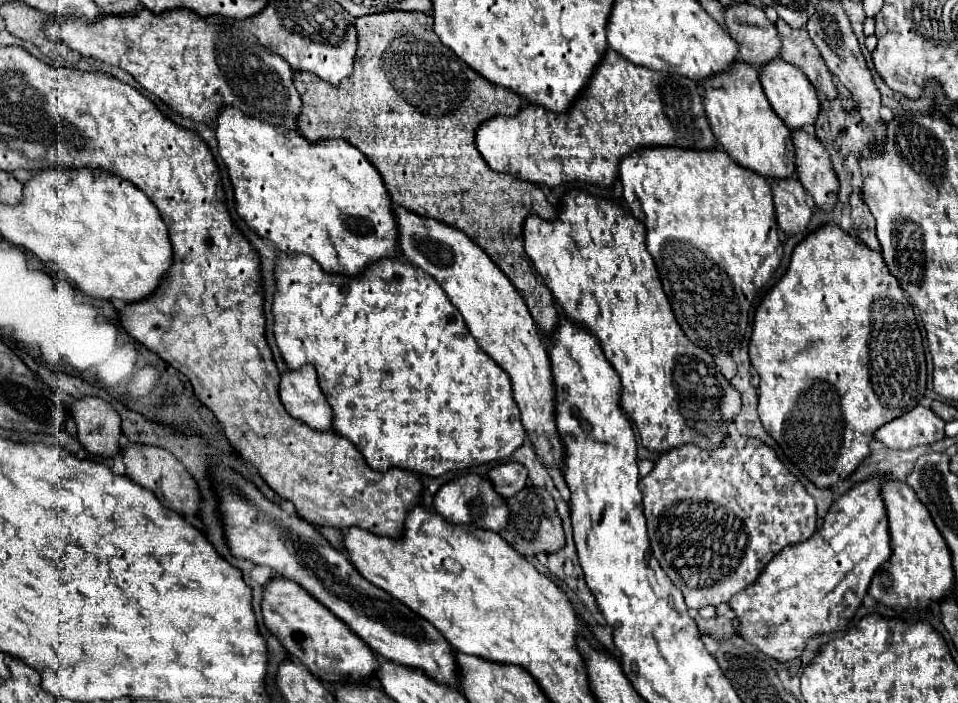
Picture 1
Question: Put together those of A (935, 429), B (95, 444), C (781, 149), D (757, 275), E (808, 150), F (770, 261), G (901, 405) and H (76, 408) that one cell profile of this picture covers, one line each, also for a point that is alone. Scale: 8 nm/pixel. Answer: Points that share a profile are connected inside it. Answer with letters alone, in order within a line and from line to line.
A
B H
C
D F
E
G

